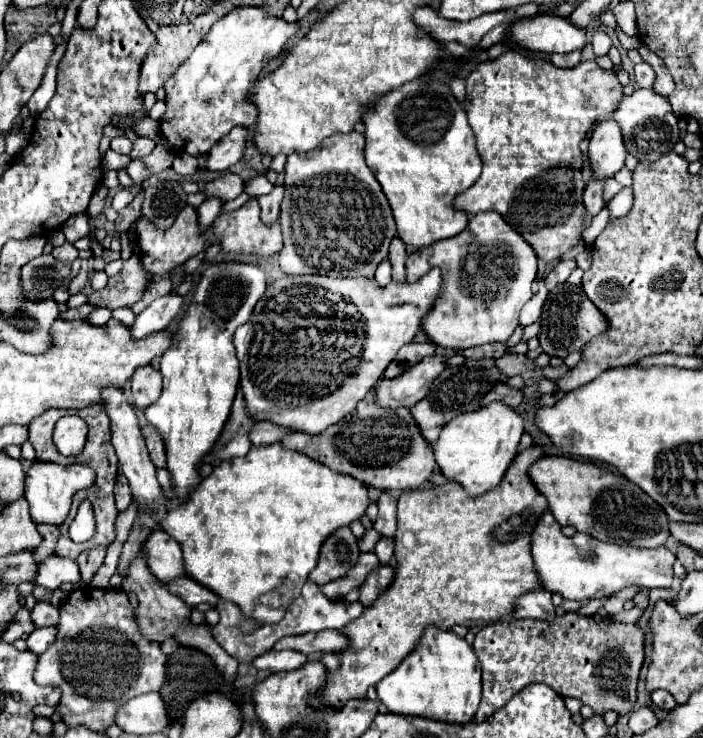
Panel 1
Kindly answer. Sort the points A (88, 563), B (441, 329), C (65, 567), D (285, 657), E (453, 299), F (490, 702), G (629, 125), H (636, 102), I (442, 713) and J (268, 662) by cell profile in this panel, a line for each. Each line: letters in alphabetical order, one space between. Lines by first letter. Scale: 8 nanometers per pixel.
A
B E
C
D J
F
G H
I

